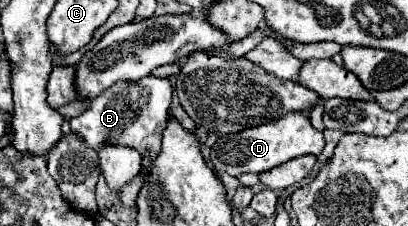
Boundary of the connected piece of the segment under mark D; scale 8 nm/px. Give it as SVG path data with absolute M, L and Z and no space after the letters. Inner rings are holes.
M287 112L287 116L281 116L279 120L247 128L237 134L219 136L219 140L211 148L211 162L215 170L237 176L241 172L265 172L291 158L305 154L319 156L323 148L325 148L323 132L313 128L307 112Z

